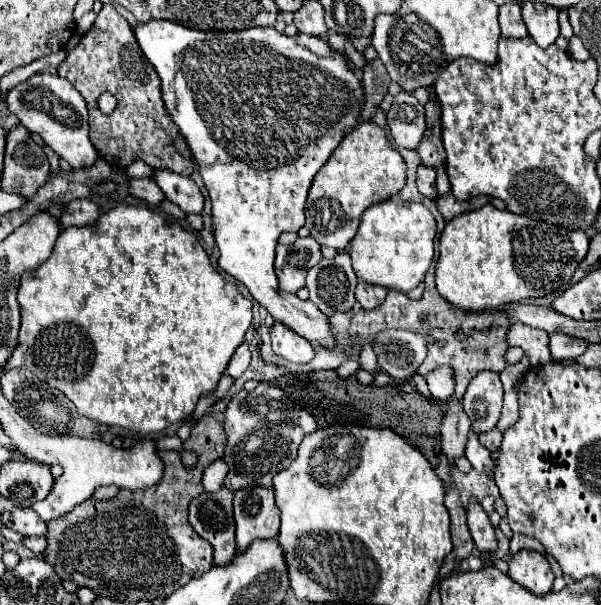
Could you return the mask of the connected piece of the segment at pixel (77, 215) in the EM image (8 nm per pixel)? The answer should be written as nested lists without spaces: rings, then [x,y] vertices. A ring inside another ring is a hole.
[[[73,200],[73,204],[65,206],[65,216],[61,220],[63,226],[91,226],[99,220],[97,204],[89,200]]]

